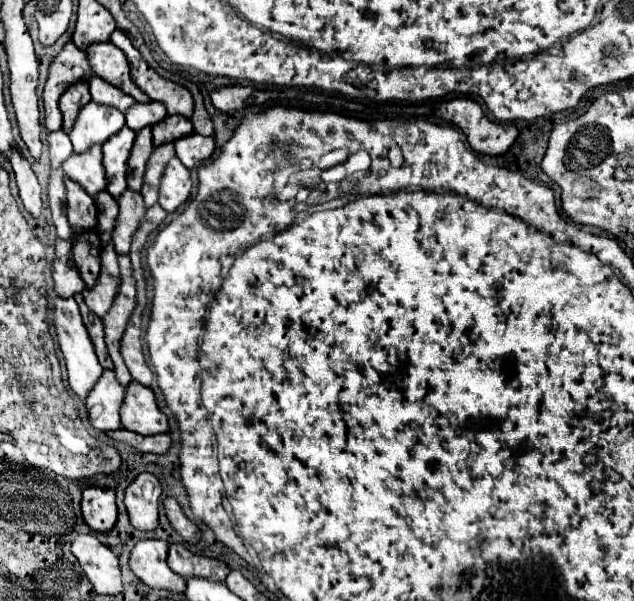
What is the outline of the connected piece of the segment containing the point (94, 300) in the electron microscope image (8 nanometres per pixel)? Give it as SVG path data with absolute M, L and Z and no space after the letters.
M112 243L102 245L100 263L102 263L102 267L100 267L100 275L98 275L96 285L92 289L82 291L86 305L98 317L102 317L108 311L108 307L112 307L112 301L114 301L114 295L116 295L118 283L120 283L120 277L118 277L120 269L118 269L118 263L116 263L116 249L112 247Z

